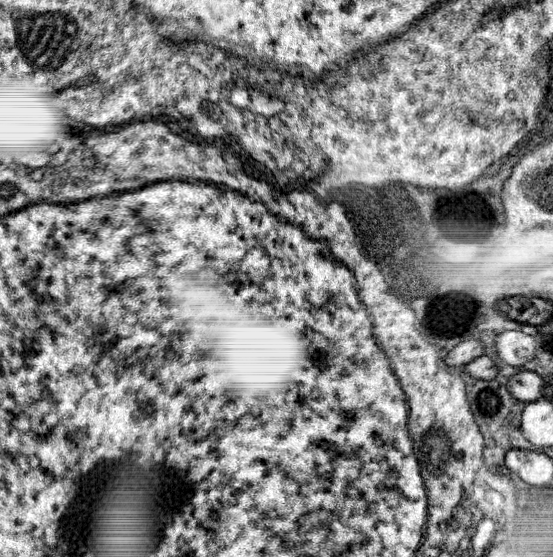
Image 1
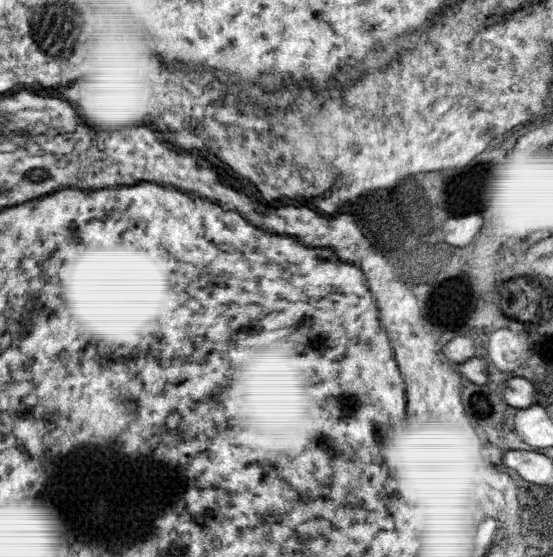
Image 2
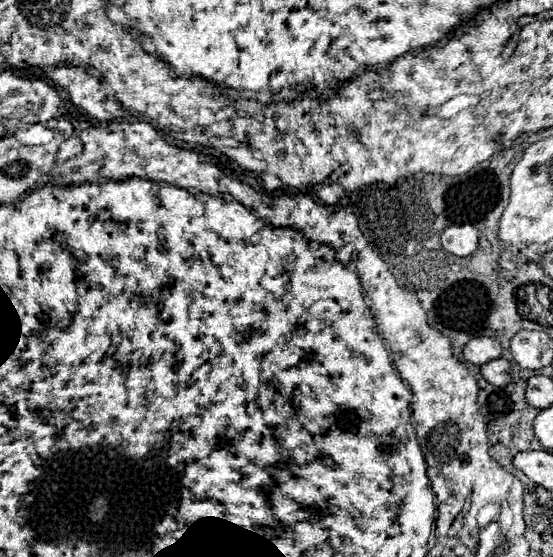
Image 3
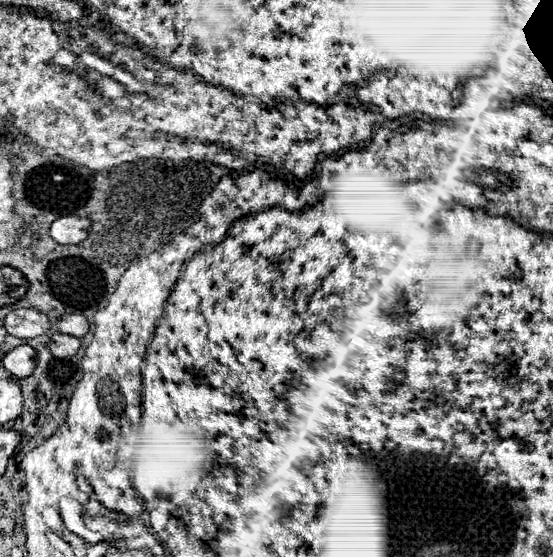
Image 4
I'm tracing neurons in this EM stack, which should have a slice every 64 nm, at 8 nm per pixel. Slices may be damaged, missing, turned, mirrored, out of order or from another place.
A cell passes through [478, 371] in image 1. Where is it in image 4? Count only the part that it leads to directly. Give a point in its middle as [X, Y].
[63, 346]

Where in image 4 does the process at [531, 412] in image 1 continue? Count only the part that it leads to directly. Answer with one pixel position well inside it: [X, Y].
[4, 401]

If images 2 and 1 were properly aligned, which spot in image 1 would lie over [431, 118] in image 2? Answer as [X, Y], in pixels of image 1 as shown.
[420, 129]

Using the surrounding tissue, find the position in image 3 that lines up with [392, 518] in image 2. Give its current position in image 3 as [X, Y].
[399, 524]

